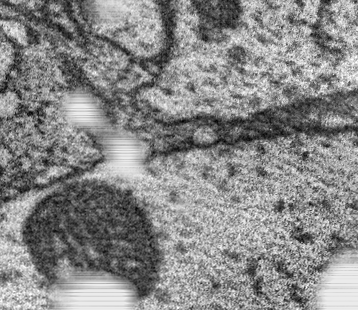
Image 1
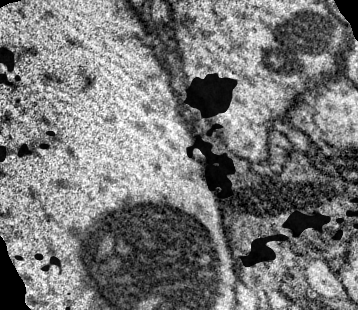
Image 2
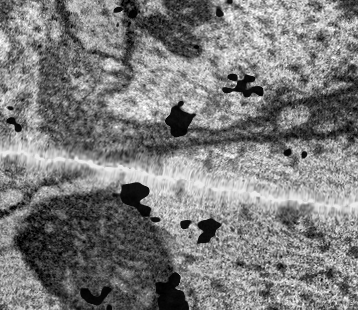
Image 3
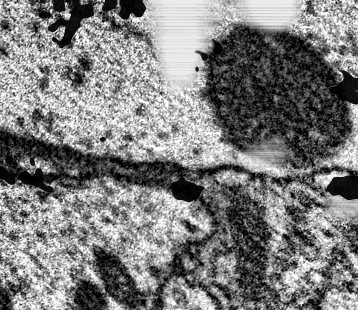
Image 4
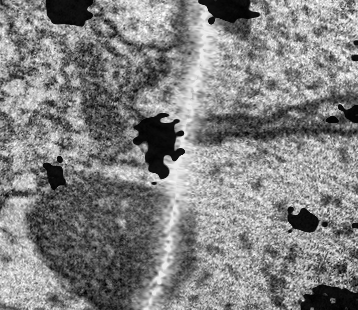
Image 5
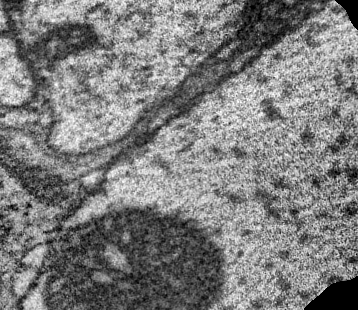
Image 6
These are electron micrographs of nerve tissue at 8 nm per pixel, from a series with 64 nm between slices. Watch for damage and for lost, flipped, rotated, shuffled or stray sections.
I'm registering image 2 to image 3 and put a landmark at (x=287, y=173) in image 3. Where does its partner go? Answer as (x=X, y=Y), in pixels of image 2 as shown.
(x=116, y=49)

